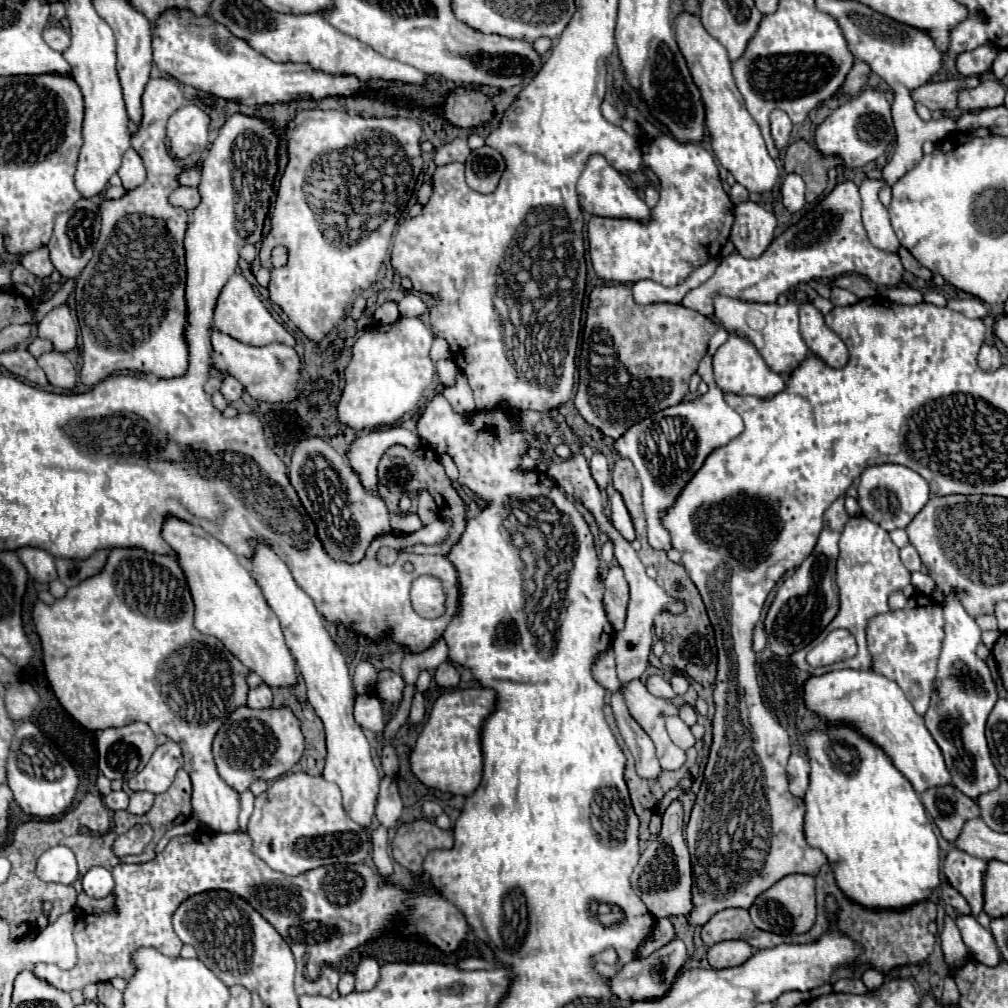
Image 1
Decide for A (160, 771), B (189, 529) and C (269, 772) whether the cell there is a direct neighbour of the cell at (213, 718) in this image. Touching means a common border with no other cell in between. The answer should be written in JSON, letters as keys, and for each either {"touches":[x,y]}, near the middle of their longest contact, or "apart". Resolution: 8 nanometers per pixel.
{"A":{"touches":[181,749]},"B":{"touches":[194,613]},"C":{"touches":[213,756]}}

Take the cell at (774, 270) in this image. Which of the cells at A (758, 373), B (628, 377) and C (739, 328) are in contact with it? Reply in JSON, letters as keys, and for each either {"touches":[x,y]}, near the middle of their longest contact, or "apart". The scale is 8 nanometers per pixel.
{"A":"apart","B":{"touches":[694,310]},"C":{"touches":[737,299]}}

